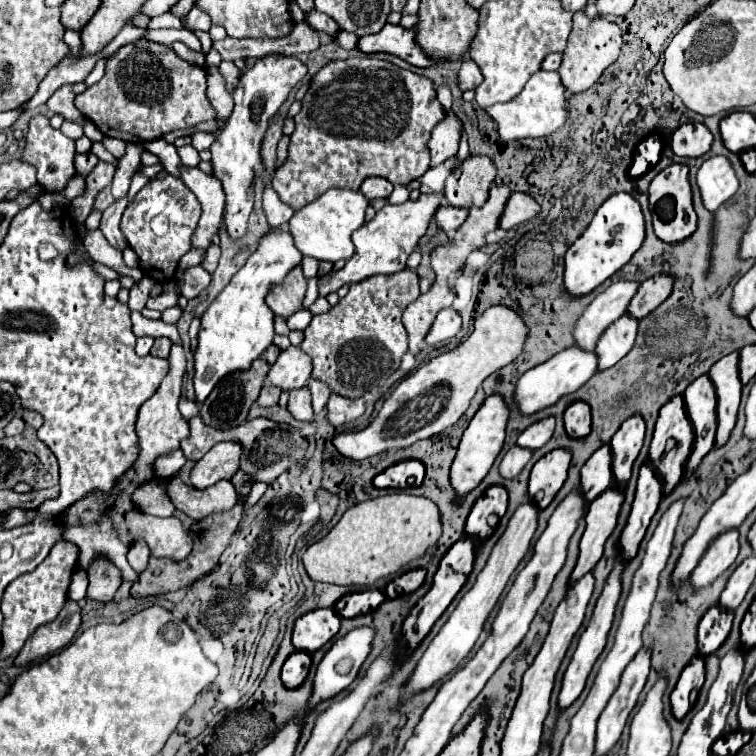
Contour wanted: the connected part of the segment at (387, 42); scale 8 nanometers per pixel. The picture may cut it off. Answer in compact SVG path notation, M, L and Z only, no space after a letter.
M385 24L381 32L369 34L359 38L359 50L361 52L387 52L403 58L405 62L413 66L433 66L435 60L429 60L421 48L417 48L417 42L413 40L413 30L405 30L401 26Z

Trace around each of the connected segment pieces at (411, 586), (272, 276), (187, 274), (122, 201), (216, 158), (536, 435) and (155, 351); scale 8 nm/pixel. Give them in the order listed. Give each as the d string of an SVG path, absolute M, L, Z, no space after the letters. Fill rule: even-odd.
M415 568L415 570L409 570L405 574L401 574L395 584L403 590L403 592L415 592L425 580L425 568Z
M269 230L261 238L255 254L205 310L197 334L197 348L193 354L195 356L193 388L197 404L201 404L211 394L215 384L229 372L249 370L253 360L257 360L273 342L275 336L273 312L265 304L265 296L271 290L271 286L283 282L289 270L293 270L299 262L301 252L295 248L291 234L289 232L277 234Z
M195 266L195 268L189 268L181 274L181 294L185 298L195 298L201 290L205 290L211 282L211 274L201 268L201 266Z
M127 196L115 200L115 202L103 212L101 226L99 226L99 230L101 230L101 232L105 234L105 238L111 242L111 246L115 246L115 248L119 248L119 250L127 248L127 240L125 240L121 228L119 228L119 222L121 222L121 216L123 216L123 210L125 210L127 202L129 202Z
M263 56L259 58L247 72L241 74L239 86L233 92L235 108L229 116L225 128L217 136L217 140L211 144L211 162L213 162L213 176L217 176L223 184L227 204L225 204L225 224L231 234L231 238L241 238L247 230L247 220L253 210L253 178L255 170L261 168L261 156L259 146L267 130L269 118L279 110L279 106L285 102L291 88L307 74L305 64L301 64L297 58L285 58L285 56Z
M549 416L549 418L545 418L545 420L541 420L541 422L531 424L531 426L519 436L517 444L523 446L523 448L529 448L529 450L539 450L539 448L543 448L543 446L551 440L553 430L555 430L555 418Z
M155 338L151 354L157 356L157 358L167 358L169 356L169 348L171 348L171 340L169 338Z

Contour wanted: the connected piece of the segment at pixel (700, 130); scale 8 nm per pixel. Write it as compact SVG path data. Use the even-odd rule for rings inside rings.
M683 124L671 134L671 150L677 156L699 158L709 152L713 136L705 124Z

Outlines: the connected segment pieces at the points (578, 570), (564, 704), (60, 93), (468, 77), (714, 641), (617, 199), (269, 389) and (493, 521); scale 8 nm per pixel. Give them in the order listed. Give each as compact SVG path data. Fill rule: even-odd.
M609 488L589 504L585 514L587 528L581 538L581 554L571 574L573 582L577 582L583 574L591 572L597 560L603 556L603 544L617 526L621 504L623 504L623 490L619 488Z
M617 558L617 560L615 560L615 570L611 572L611 576L609 576L609 580L607 580L607 584L605 584L605 590L603 590L603 594L599 596L597 606L595 606L595 610L593 610L593 618L589 620L587 628L585 628L583 634L579 636L577 650L575 650L575 654L573 654L573 658L571 658L565 674L563 674L563 684L561 684L561 692L559 692L559 698L557 698L557 708L559 708L559 710L569 708L569 706L579 698L579 694L581 694L583 688L585 688L585 680L587 680L587 676L589 676L589 672L591 672L597 656L599 656L599 654L603 652L603 648L605 648L607 634L609 634L609 630L611 630L611 622L613 622L613 614L615 614L615 604L617 604L619 594L621 594L621 572L623 572L623 568L625 568L625 564Z
M79 82L79 84L65 84L61 86L49 100L47 100L47 106L49 110L61 114L65 120L71 120L71 122L77 122L77 124L85 124L85 118L83 114L75 108L73 100L77 94L81 94L85 90L85 82Z
M463 60L463 66L459 70L459 78L457 78L457 86L461 92L465 90L475 90L477 84L481 84L483 76L479 66L473 60Z
M719 604L709 608L699 624L699 652L703 656L713 654L727 638L733 622L733 612L725 612Z
M625 192L613 194L599 206L591 224L565 252L565 272L563 272L565 290L571 296L585 296L593 292L599 284L603 284L631 260L631 256L639 250L643 238L645 238L645 220L639 202Z
M265 384L265 386L261 388L261 394L259 394L259 398L257 398L257 404L259 404L259 406L275 406L277 400L279 400L279 394L281 394L281 388Z
M491 486L473 506L469 518L467 518L467 526L465 526L465 536L475 538L477 546L483 544L483 540L487 540L499 520L503 518L507 510L507 492L503 486Z

